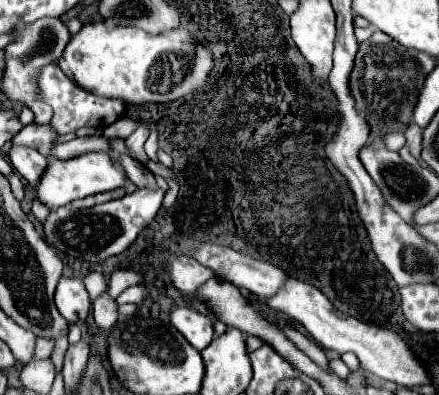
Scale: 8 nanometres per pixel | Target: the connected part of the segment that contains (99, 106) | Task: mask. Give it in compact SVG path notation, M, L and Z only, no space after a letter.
M55 62L41 68L41 72L37 76L37 86L39 86L39 98L53 108L51 126L57 130L57 134L69 134L81 126L93 126L93 128L101 130L125 114L123 100L105 98L105 96L97 96L93 92L87 92L85 88L81 88L79 84L69 80Z

